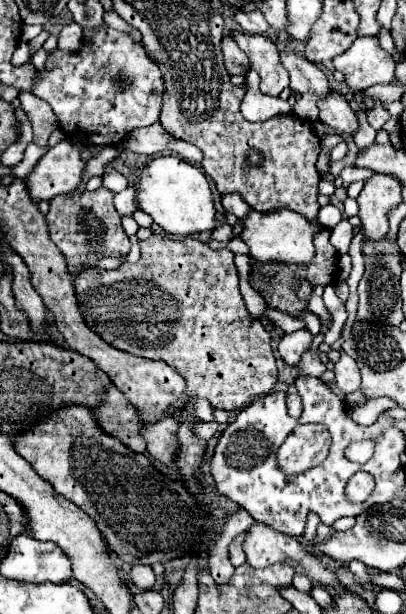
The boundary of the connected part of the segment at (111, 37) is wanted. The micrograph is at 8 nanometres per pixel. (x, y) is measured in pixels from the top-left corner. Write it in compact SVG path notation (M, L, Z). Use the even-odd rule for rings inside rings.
M104 27L100 31L86 31L84 29L84 43L80 51L76 53L56 53L52 59L46 61L48 71L40 73L44 79L40 79L40 87L32 91L36 97L44 99L52 111L58 117L58 123L64 133L78 133L82 141L88 141L92 145L102 143L118 143L122 141L132 129L136 127L148 127L160 119L162 109L162 95L164 95L164 81L160 75L160 69L152 59L146 57L146 53L126 35L116 29ZM122 75L124 87L120 87L118 77Z

